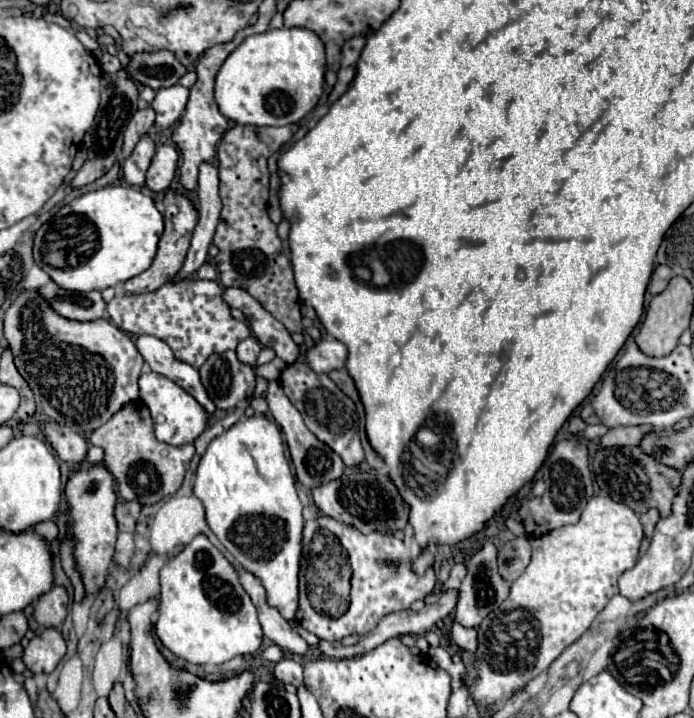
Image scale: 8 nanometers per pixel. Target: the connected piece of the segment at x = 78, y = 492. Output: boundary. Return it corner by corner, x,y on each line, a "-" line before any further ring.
77,463
75,469
71,471
71,477
65,487
67,493
67,503
69,503
69,519
71,519
71,529
75,537
75,561
77,569
83,577
85,591
97,593
111,567
111,559
115,553
115,539
117,539
117,521
113,515
115,509
115,489
113,489
113,475
105,469
105,465
87,465

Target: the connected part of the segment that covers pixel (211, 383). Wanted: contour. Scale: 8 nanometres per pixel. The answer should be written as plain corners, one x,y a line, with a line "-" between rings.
235,351
213,353
199,367
201,383
219,409
233,409
239,401
251,399
255,391
255,371
243,365

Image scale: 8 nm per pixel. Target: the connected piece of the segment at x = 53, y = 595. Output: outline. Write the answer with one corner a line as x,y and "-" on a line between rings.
53,585
47,593
43,593
35,603
35,619
43,627
61,627
67,617
69,593
61,585

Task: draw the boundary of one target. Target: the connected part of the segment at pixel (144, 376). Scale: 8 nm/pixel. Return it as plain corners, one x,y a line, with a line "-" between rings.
153,371
141,373
139,397
151,411
153,425
155,425
155,437
163,443
169,443
169,445
193,443
207,427
205,409
193,397
189,397
189,393
185,393
179,385
175,385
173,381
169,381
167,377
163,377
159,373
153,373

